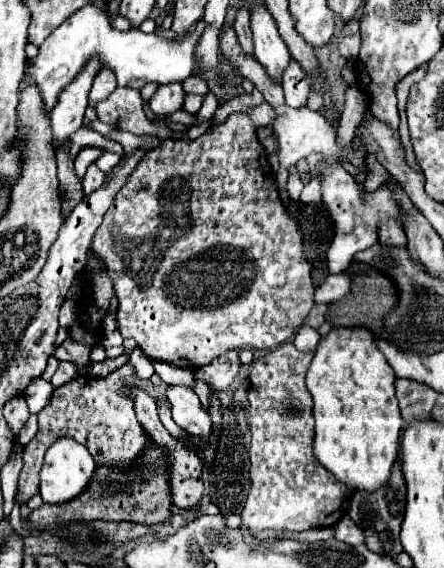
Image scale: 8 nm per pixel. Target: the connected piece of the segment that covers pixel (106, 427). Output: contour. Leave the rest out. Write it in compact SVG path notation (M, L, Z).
M117 373L103 379L97 377L75 377L53 391L51 403L39 413L39 431L23 449L23 469L19 477L17 499L25 505L39 485L39 471L43 465L45 451L57 437L73 437L83 443L93 455L97 465L113 465L113 469L127 469L141 453L147 433L135 417L133 401L123 391L125 383Z

